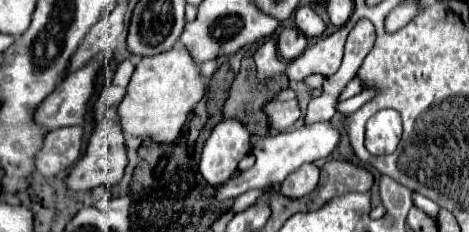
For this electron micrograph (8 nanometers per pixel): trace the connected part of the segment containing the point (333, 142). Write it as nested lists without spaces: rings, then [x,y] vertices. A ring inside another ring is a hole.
[[[329,120],[329,122],[315,122],[315,124],[303,124],[299,128],[293,128],[289,132],[281,132],[277,136],[263,136],[255,140],[255,164],[241,172],[237,178],[231,178],[229,182],[225,182],[219,190],[217,190],[217,198],[219,200],[227,200],[227,198],[237,198],[243,192],[251,190],[251,188],[265,188],[269,184],[281,184],[289,174],[293,174],[295,170],[299,170],[301,164],[307,162],[315,162],[321,158],[329,158],[331,152],[339,146],[341,140],[341,132],[337,130],[337,126]]]

